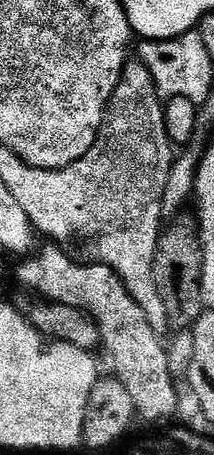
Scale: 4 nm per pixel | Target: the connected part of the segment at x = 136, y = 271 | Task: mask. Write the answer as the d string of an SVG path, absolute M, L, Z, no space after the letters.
M140 61L128 62L123 68L123 79L117 85L113 97L103 116L103 124L99 130L97 141L83 159L78 159L71 166L71 175L59 183L59 231L51 231L48 240L59 245L68 245L78 235L91 239L92 260L104 263L112 271L116 271L127 291L141 305L145 317L157 329L168 326L169 310L163 301L161 288L155 273L155 254L159 233L164 226L163 198L165 197L165 181L169 181L169 169L173 162L173 144L167 138L163 109L165 103L155 87L154 77L149 69Z

